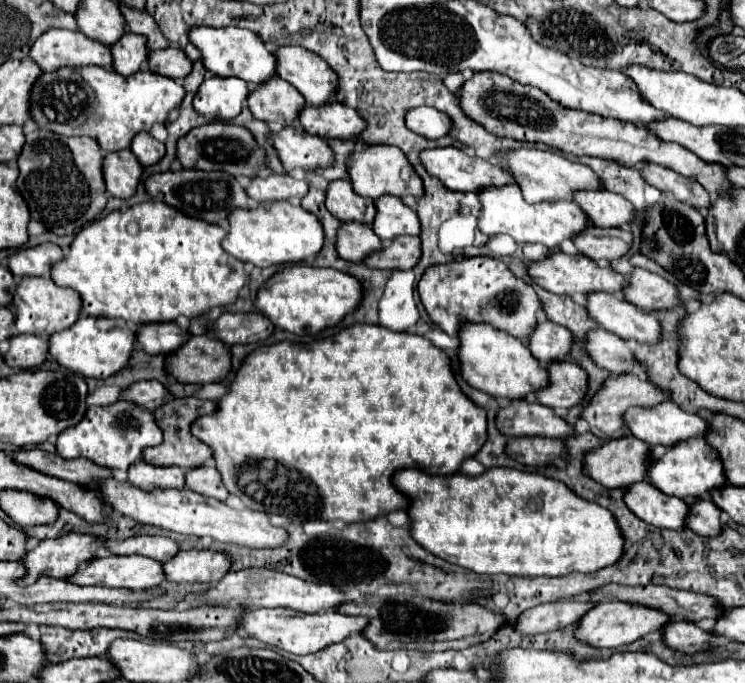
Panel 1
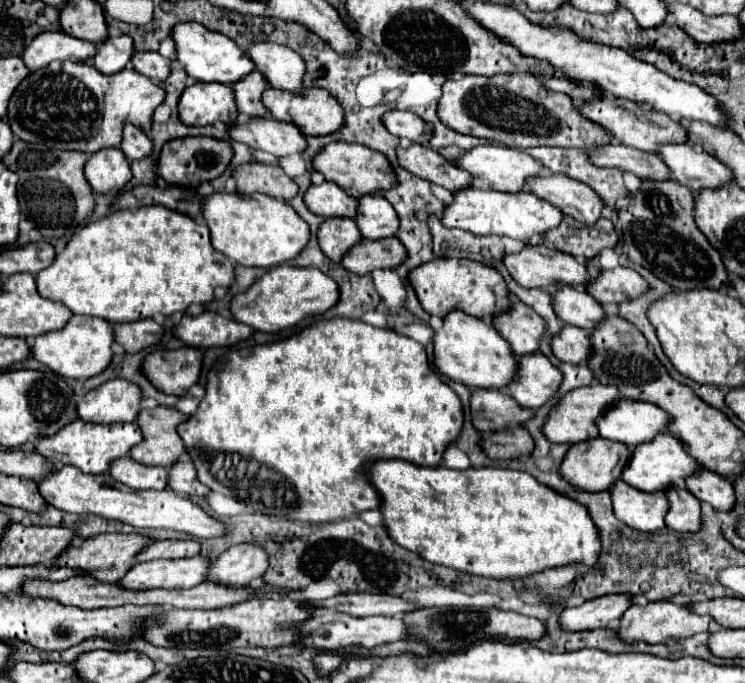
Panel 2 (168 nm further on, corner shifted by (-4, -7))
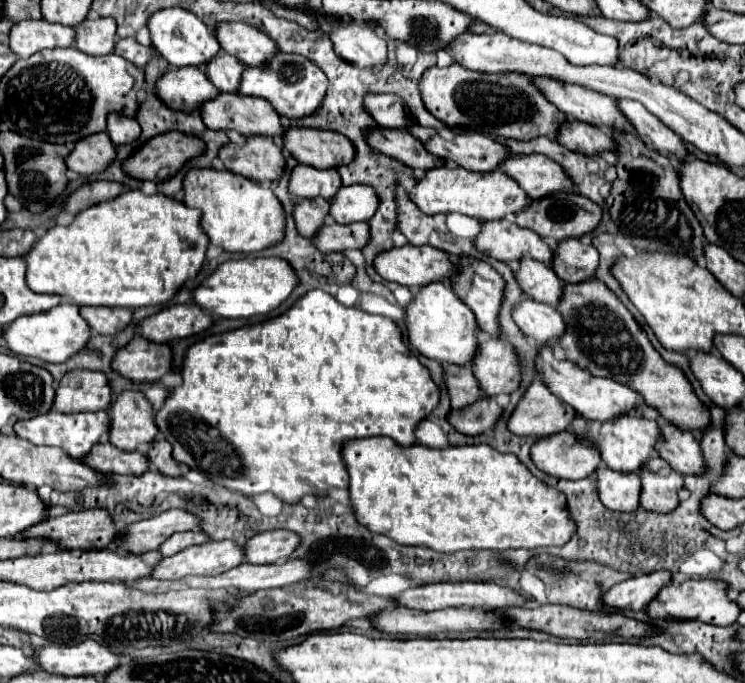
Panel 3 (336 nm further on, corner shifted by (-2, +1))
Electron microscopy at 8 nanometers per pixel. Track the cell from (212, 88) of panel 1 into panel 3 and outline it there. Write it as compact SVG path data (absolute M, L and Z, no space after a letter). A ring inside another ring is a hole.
M184 67L164 71L154 85L154 95L170 109L192 111L198 109L202 101L216 97L218 89L200 67Z

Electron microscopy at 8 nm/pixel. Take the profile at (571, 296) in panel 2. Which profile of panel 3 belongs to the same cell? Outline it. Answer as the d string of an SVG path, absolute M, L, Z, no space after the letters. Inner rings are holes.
M528 255L522 257L518 263L520 263L520 269L514 275L516 275L520 289L526 295L530 295L534 301L556 307L556 303L562 297L564 281L560 281L560 277L556 277L554 269L550 269L548 265L540 263Z

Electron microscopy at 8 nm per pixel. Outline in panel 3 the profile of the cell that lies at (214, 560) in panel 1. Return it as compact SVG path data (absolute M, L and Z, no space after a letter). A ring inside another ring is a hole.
M286 529L264 531L248 539L246 561L248 563L280 563L286 561L300 545L300 537Z

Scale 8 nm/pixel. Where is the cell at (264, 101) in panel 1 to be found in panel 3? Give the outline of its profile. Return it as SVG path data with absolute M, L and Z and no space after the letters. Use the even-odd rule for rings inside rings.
M222 53L208 61L204 73L212 81L212 85L216 85L218 91L230 93L230 91L236 91L242 71L244 71L244 65L236 57Z

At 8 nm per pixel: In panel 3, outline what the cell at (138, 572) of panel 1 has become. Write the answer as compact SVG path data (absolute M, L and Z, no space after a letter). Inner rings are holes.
M210 541L184 549L156 567L156 579L182 579L188 575L220 575L244 561L244 549L234 541Z

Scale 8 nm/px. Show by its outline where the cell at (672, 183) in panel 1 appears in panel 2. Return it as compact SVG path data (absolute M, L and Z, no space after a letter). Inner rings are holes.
M622 143L616 145L606 145L604 149L592 149L588 151L590 161L594 165L602 167L618 167L622 171L630 171L640 179L652 179L652 181L668 181L670 179L670 169L666 169L666 163L646 151L638 151L632 147L626 147Z

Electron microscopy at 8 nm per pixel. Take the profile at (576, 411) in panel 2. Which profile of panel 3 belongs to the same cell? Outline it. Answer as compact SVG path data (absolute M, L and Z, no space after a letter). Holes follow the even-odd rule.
M536 379L518 401L506 425L514 435L546 437L550 433L566 431L574 417L576 411L570 405L564 405L540 379Z

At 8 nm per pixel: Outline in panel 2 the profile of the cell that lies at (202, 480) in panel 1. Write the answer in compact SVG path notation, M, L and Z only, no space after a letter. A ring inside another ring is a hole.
M188 455L178 459L178 465L170 467L168 487L172 487L178 495L194 497L194 499L204 499L210 493L210 489L200 483L200 479L196 475L196 469L194 469Z

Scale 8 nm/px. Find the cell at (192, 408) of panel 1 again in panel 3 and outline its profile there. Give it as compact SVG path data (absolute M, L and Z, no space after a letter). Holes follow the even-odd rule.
M122 391L108 407L110 443L124 451L146 449L148 441L158 435L154 409L140 391Z

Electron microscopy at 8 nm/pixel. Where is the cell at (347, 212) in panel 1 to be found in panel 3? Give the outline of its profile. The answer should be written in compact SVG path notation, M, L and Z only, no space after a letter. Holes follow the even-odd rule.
M296 165L290 175L288 191L294 197L324 197L332 199L342 187L340 175L336 169L314 169L310 165Z

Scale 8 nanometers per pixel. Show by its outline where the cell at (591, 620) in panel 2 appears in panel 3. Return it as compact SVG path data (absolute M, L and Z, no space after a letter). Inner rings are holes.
M652 571L638 577L632 577L628 581L622 581L620 585L614 585L608 593L604 593L604 603L614 609L628 609L628 611L640 611L644 609L652 599L658 597L660 589L670 585L672 573Z

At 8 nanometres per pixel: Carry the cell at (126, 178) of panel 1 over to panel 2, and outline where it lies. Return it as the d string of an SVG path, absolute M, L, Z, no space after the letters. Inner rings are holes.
M102 149L86 161L86 177L96 193L118 193L132 179L122 149Z

